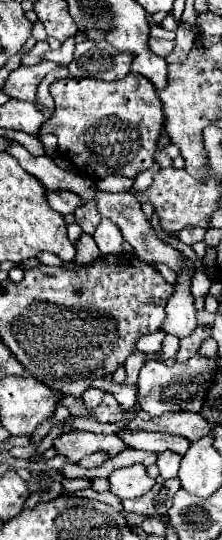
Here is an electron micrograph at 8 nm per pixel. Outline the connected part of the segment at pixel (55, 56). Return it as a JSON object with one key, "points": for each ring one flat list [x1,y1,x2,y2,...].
{"points":[[69,38,65,44,61,44,59,50,49,50,45,52,41,58,43,60,51,60,55,64,63,64,67,66,71,62,71,56,73,56,73,46,75,46,75,38]]}

